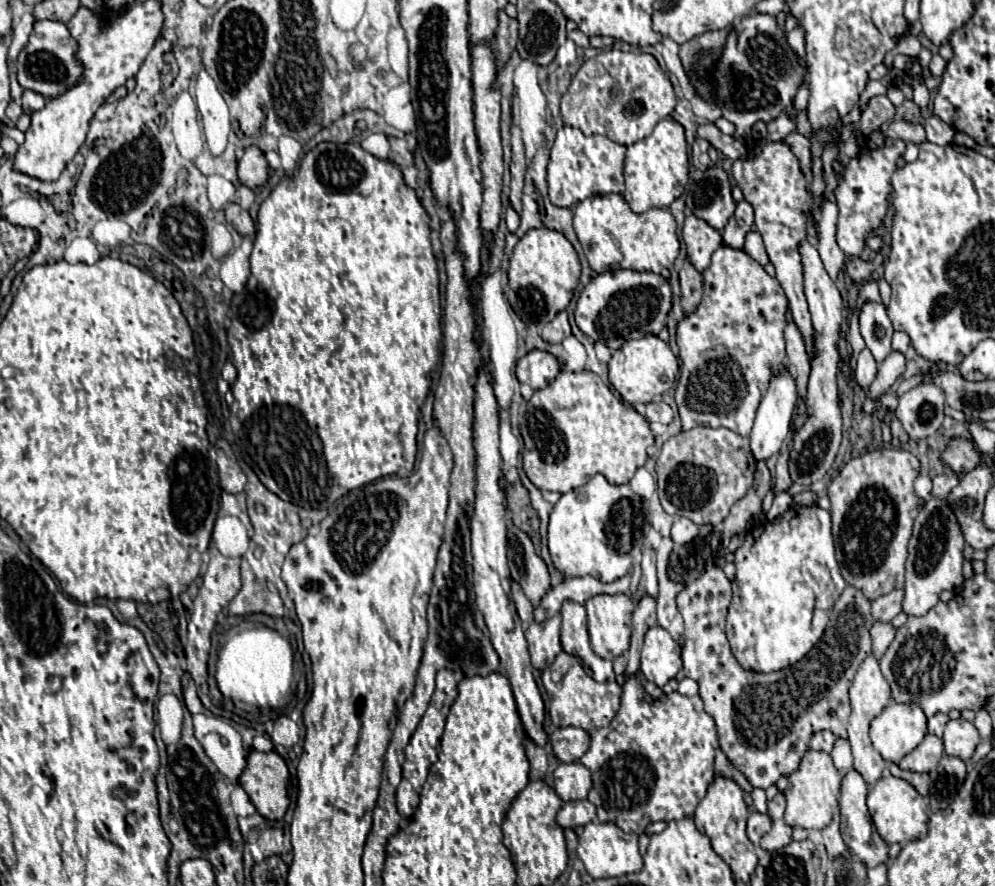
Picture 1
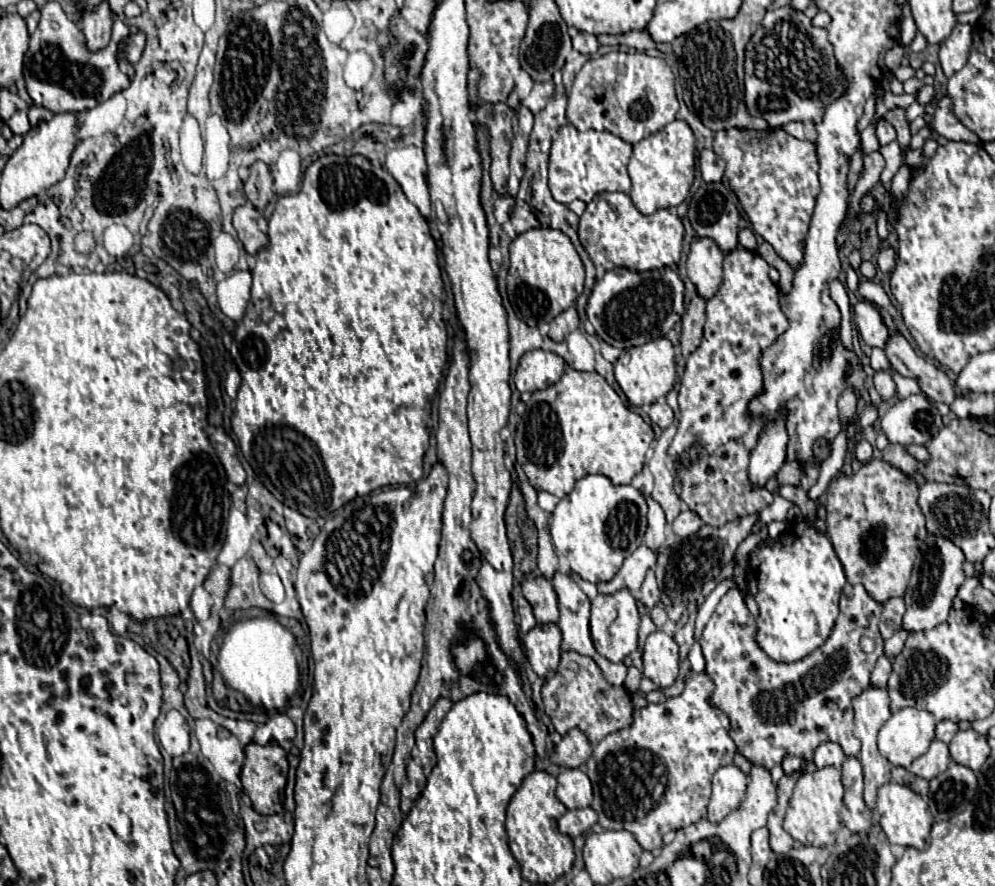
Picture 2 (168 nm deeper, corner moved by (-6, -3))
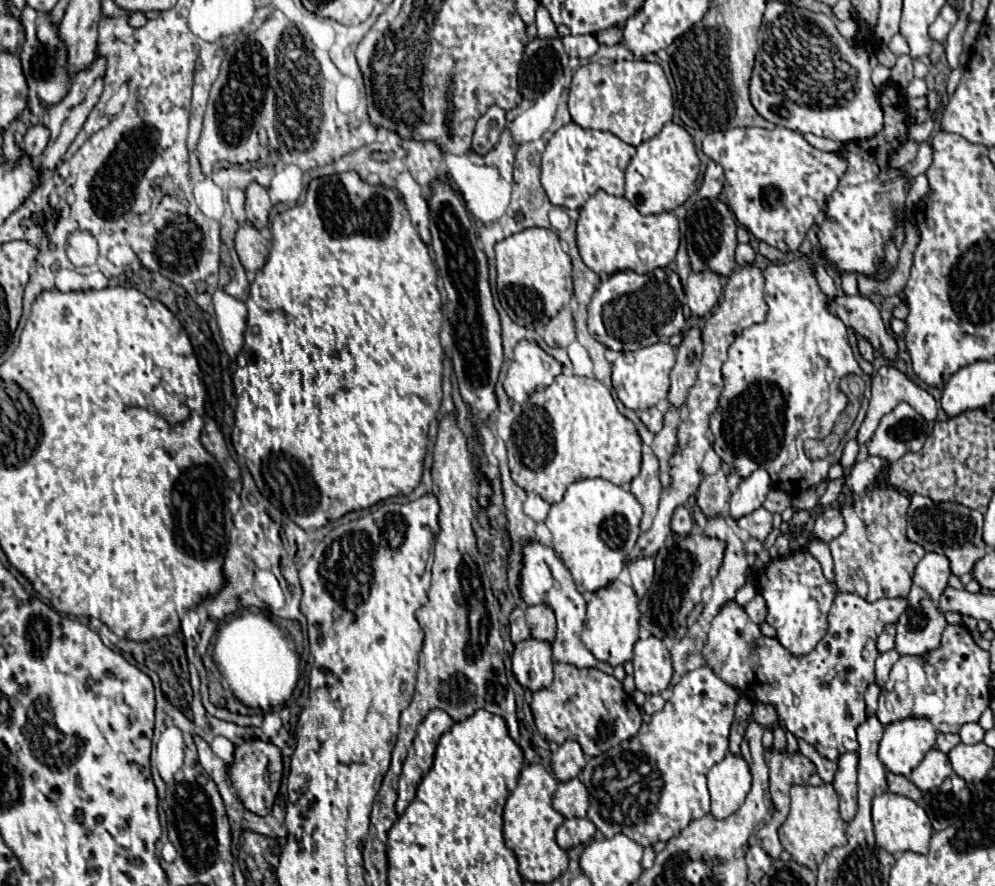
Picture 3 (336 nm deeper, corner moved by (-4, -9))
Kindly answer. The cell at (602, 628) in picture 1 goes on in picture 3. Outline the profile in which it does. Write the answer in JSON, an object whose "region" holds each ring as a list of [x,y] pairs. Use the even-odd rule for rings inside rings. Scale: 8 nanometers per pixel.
{"region":[[[614,581],[612,585],[598,589],[594,599],[588,603],[588,615],[584,621],[582,631],[582,643],[586,649],[592,651],[592,655],[598,661],[604,661],[612,667],[624,665],[632,659],[632,647],[639,638],[640,610],[638,608],[638,597],[632,587],[624,585],[622,581]]]}

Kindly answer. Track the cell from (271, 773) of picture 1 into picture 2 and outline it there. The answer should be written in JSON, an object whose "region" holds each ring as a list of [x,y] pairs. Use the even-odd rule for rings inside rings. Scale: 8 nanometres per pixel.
{"region":[[[248,743],[244,747],[244,765],[242,765],[242,787],[246,791],[246,795],[252,801],[252,807],[262,813],[262,815],[272,815],[282,807],[282,789],[286,787],[286,775],[288,775],[288,761],[286,761],[286,751],[276,745],[276,743],[268,743],[268,745],[258,745],[258,743]]]}

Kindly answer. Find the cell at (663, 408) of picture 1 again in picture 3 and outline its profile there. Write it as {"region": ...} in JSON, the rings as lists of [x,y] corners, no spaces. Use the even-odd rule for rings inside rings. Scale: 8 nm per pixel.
{"region":[[[650,407],[650,409],[642,411],[642,413],[640,413],[640,419],[642,419],[642,423],[644,423],[652,433],[662,431],[662,427],[664,427],[664,415],[662,415],[656,407]]]}

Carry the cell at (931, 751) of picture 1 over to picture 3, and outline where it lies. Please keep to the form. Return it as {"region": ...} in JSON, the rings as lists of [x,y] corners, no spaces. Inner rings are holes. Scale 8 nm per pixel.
{"region":[[[930,749],[924,761],[916,769],[912,769],[910,779],[918,789],[930,791],[934,787],[940,787],[942,781],[950,775],[952,775],[952,765],[948,761],[948,755],[938,749]]]}

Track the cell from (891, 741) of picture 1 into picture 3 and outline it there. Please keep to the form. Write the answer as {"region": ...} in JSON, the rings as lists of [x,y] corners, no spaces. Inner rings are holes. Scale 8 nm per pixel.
{"region":[[[908,717],[884,727],[878,757],[890,773],[910,777],[910,771],[936,743],[936,729],[926,717]]]}

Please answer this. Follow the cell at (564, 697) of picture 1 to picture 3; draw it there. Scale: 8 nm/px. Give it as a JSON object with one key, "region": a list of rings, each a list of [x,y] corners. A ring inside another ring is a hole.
{"region":[[[556,663],[554,683],[534,693],[530,703],[538,731],[558,745],[566,739],[580,743],[588,757],[596,757],[610,747],[634,737],[642,725],[640,709],[622,689],[622,683],[598,669],[576,669],[576,665]]]}

